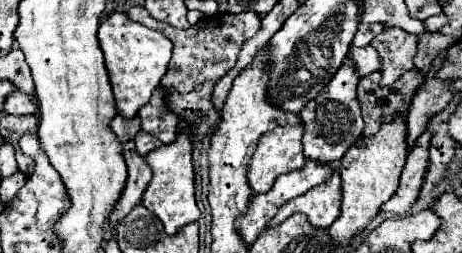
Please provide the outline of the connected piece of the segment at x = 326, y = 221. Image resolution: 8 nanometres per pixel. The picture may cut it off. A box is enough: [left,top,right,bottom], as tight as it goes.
[267,172,341,228]

